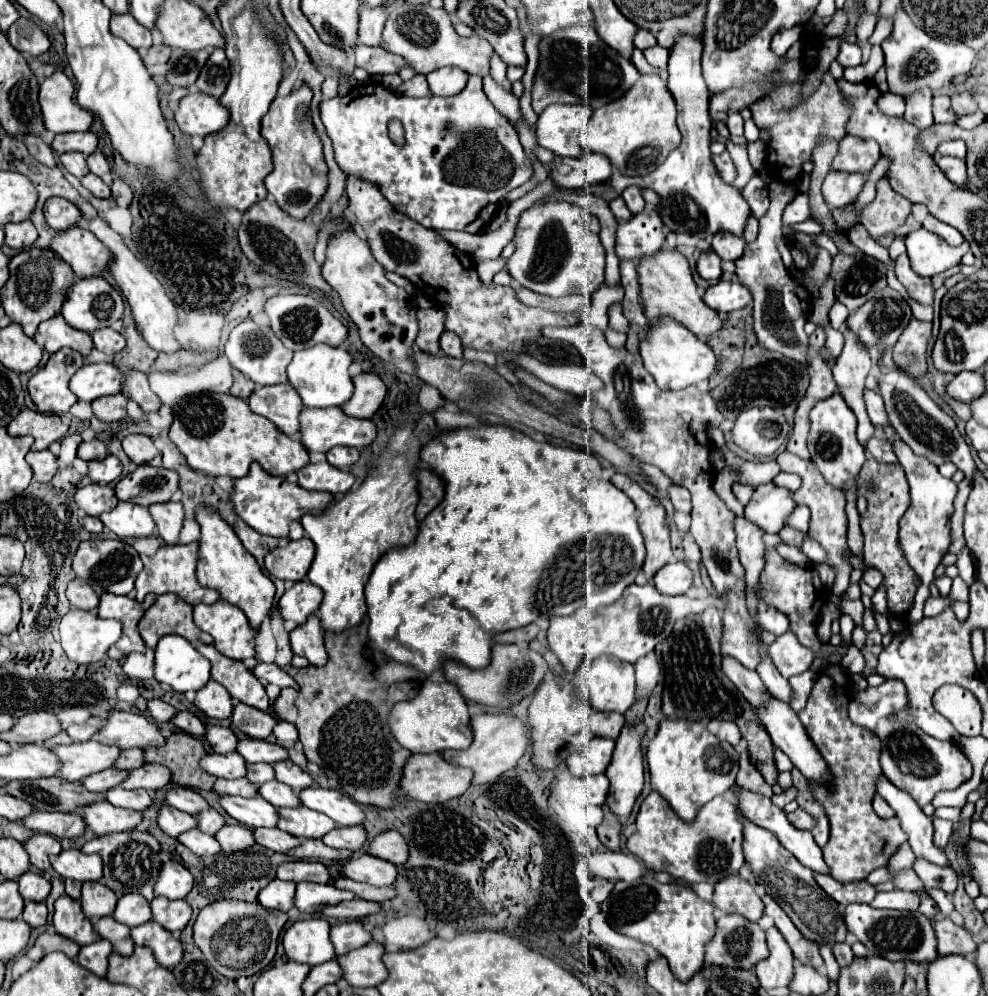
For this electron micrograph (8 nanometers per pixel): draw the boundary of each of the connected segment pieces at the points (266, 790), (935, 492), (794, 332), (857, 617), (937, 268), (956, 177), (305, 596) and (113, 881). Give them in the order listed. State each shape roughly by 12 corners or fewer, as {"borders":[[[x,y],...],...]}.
{"borders":[[[278,780],[258,786],[270,804],[278,808],[302,806],[292,788]],[[902,440],[910,484],[898,546],[922,580],[908,623],[923,617],[948,552],[958,486]],[[770,184],[758,238],[736,260],[766,350],[806,366],[808,290],[776,250],[798,190]],[[842,596],[840,608],[862,626],[862,600]],[[926,228],[906,236],[914,272],[928,278],[960,264],[950,246]],[[936,156],[940,170],[958,186],[966,186],[966,162]],[[296,582],[278,602],[286,622],[302,626],[322,604],[322,590]],[[146,832],[98,836],[84,854],[104,860],[102,884],[154,898],[162,860]]]}

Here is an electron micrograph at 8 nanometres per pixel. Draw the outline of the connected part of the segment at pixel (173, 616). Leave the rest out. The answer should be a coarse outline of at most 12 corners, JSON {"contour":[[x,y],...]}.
{"contour":[[174,594],[142,616],[138,630],[148,648],[166,634],[192,644],[214,642],[192,622],[192,606]]}

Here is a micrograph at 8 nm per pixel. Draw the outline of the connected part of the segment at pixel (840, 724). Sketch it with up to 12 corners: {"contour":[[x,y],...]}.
{"contour":[[830,664],[798,714],[830,784],[830,820],[838,882],[864,880],[908,840],[872,810],[882,744],[848,718],[850,674]]}

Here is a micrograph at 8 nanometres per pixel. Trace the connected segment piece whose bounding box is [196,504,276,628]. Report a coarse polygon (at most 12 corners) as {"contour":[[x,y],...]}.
{"contour":[[214,508],[196,522],[198,582],[258,628],[272,580]]}

